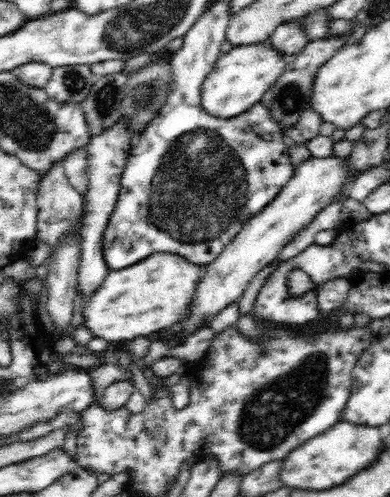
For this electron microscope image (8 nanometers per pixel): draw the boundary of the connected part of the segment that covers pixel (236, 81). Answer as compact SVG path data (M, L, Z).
M268 42L232 47L221 54L214 70L202 84L202 106L208 113L223 119L242 114L252 105L262 103L264 94L280 80L290 58Z

